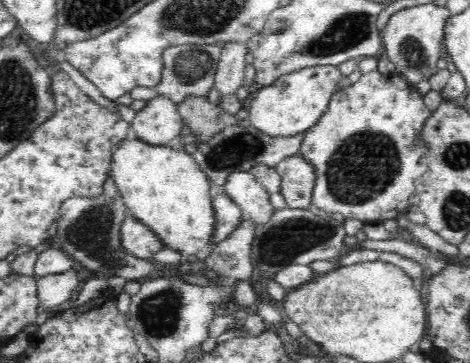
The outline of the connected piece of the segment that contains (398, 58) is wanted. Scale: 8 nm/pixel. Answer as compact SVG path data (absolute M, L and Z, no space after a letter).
M433 2L416 4L416 6L396 10L388 18L388 24L379 31L383 55L394 64L395 72L415 88L418 82L422 82L422 80L428 82L440 70L437 63L441 59L440 53L442 53L442 28L446 18L450 15L451 12L446 6L438 6Z

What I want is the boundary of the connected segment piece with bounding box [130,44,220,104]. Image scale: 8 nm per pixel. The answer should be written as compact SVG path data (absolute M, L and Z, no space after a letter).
M216 44L172 45L162 49L160 80L156 86L134 86L130 90L132 99L148 101L154 96L166 96L174 103L182 102L188 94L207 97L213 88L215 64L220 54L220 47Z

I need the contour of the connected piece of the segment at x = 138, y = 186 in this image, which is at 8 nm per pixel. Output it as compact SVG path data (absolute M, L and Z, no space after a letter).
M138 136L137 138L124 137L113 148L109 177L113 178L118 196L127 206L128 214L148 225L167 248L176 250L181 256L194 255L198 260L202 260L210 252L214 243L210 243L208 238L212 234L211 228L215 223L211 207L211 185L196 159L177 143L154 145Z

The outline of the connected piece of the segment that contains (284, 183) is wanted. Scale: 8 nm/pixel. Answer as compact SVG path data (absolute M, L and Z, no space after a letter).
M298 154L275 164L279 174L279 195L290 208L308 208L314 186L313 168Z

